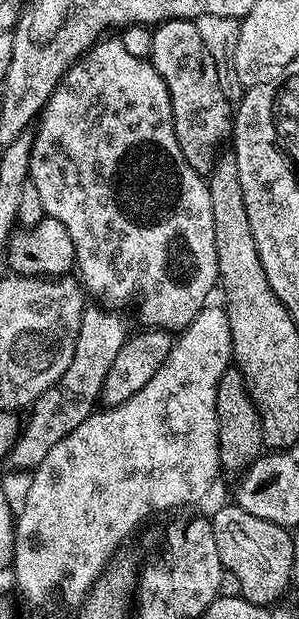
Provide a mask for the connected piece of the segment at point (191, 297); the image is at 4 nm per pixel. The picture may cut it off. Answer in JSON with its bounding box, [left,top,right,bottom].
[29,35,219,331]

